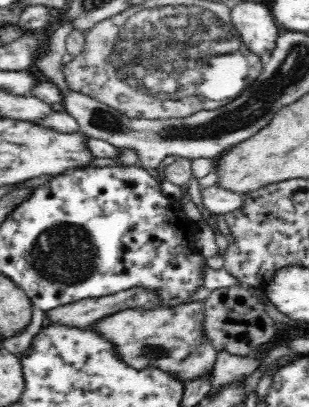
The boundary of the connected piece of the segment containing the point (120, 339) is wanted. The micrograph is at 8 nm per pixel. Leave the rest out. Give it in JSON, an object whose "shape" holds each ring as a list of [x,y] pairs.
{"shape":[[[189,302],[175,308],[162,304],[153,310],[129,309],[115,312],[91,324],[90,328],[97,330],[103,339],[111,342],[117,357],[135,370],[149,367],[159,369],[183,384],[202,378],[211,383],[216,354],[215,347],[205,337],[203,320],[204,305],[201,302]]]}

